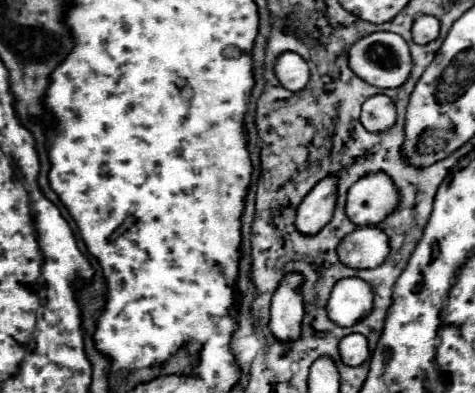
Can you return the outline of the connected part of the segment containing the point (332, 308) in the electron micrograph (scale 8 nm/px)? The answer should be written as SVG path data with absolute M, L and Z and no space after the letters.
M345 278L335 284L327 300L327 318L337 326L353 326L373 308L373 292L369 284L357 278Z

